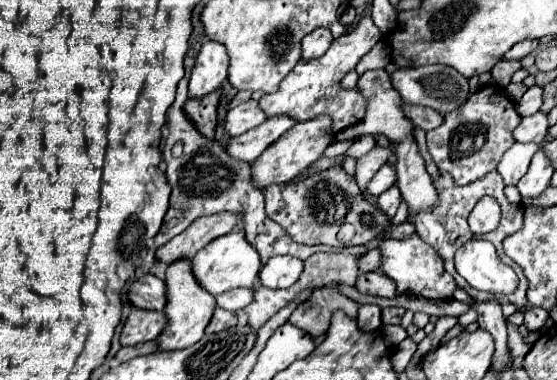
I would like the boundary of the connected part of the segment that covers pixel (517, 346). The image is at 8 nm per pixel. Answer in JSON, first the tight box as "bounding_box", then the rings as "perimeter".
{"bounding_box":[507,324,530,359],"perimeter":[[[507,324],[508,332],[508,346],[511,350],[511,356],[513,359],[520,355],[526,355],[530,350],[530,346],[523,342],[523,338],[518,332],[518,327],[511,324]]]}

